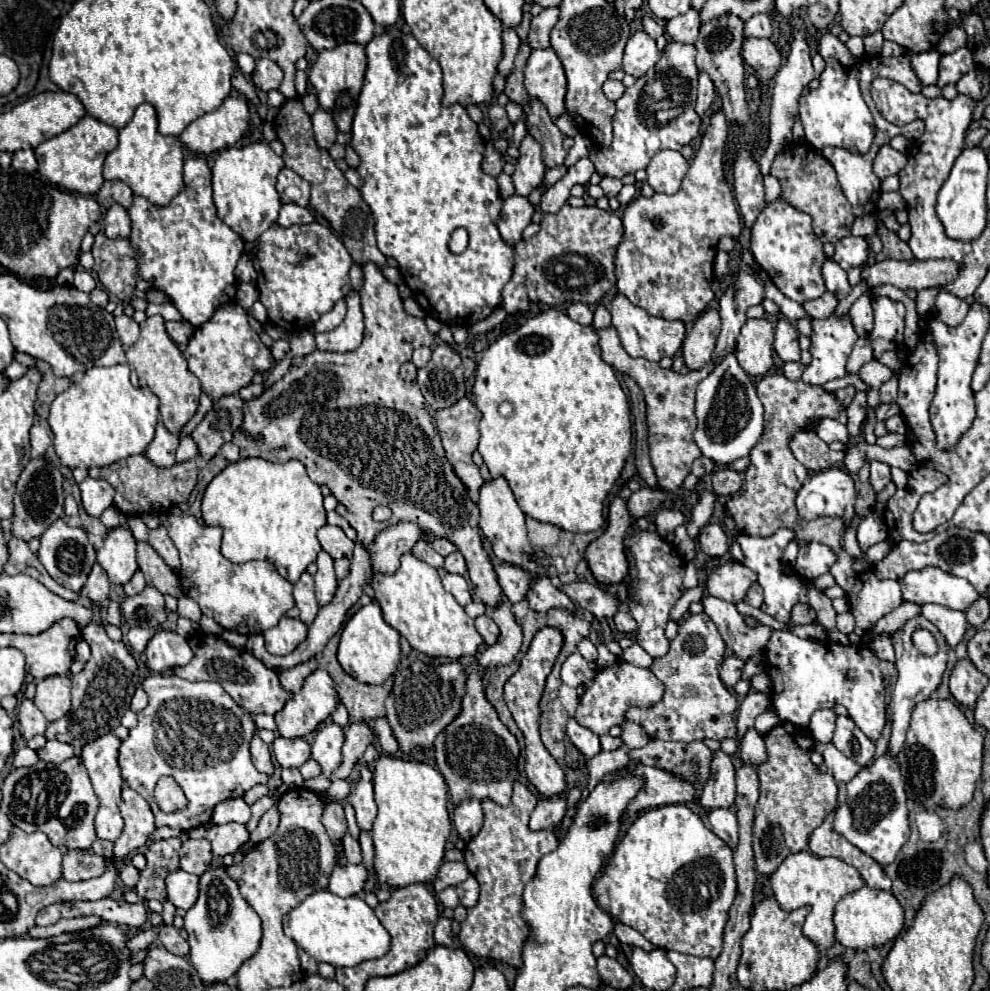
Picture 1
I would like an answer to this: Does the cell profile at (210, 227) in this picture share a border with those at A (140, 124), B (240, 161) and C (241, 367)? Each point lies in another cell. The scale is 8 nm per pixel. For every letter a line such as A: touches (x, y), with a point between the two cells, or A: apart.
A: touches (174, 196)
B: touches (216, 210)
C: touches (214, 312)

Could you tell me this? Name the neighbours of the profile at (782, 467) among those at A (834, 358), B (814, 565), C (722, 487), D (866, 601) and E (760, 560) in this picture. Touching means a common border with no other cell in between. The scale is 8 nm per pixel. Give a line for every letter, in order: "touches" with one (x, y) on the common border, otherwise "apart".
A: touches (811, 384)
B: touches (828, 547)
C: touches (741, 489)
D: touches (853, 585)
E: touches (772, 534)

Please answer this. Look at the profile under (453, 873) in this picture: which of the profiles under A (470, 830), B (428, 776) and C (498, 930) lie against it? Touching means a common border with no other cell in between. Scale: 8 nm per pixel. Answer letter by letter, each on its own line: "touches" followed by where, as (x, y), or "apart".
A: apart
B: touches (436, 873)
C: touches (466, 866)

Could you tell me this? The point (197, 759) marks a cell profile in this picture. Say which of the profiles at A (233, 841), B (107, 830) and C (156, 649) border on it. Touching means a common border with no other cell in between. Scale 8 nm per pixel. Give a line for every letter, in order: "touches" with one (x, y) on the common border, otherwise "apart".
A: touches (200, 826)
B: touches (118, 763)
C: touches (161, 672)

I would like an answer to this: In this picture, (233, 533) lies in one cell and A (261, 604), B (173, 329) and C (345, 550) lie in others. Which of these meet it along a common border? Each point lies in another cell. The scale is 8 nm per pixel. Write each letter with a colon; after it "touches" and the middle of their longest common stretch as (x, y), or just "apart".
A: touches (247, 561)
B: apart
C: touches (317, 537)

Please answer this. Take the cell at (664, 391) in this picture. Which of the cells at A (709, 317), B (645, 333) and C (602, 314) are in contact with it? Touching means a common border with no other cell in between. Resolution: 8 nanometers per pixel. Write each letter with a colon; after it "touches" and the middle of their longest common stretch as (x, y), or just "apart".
A: touches (699, 368)
B: touches (626, 350)
C: touches (603, 327)

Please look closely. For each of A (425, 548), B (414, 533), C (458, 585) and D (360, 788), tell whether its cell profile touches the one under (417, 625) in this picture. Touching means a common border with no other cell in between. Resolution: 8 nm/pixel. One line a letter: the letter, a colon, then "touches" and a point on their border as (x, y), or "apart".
A: touches (423, 561)
B: touches (396, 570)
C: touches (451, 594)
D: apart

